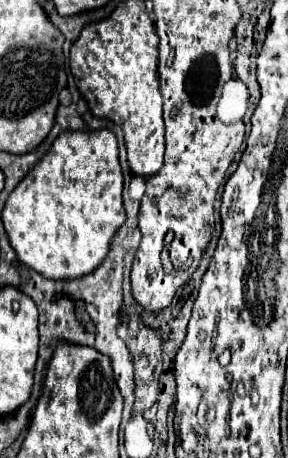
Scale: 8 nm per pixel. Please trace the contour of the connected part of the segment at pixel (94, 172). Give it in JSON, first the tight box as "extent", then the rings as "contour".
{"extent":[2,129,124,279],"contour":[[[108,129],[60,133],[48,153],[28,171],[28,175],[24,175],[24,179],[10,193],[2,211],[2,223],[16,255],[28,267],[48,279],[76,279],[92,273],[104,261],[108,243],[124,219],[122,167],[118,159],[116,137]]]}

